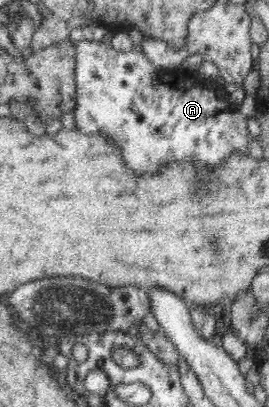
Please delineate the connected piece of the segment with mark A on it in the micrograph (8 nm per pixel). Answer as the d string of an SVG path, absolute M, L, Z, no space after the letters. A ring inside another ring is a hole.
M81 40L75 44L77 54L77 97L74 122L86 134L101 132L124 151L125 162L134 171L158 171L171 159L196 159L209 164L222 162L227 151L248 153L246 117L225 98L218 98L208 81L191 76L183 68L158 68L150 63L148 55L132 49L118 52L111 43Z

